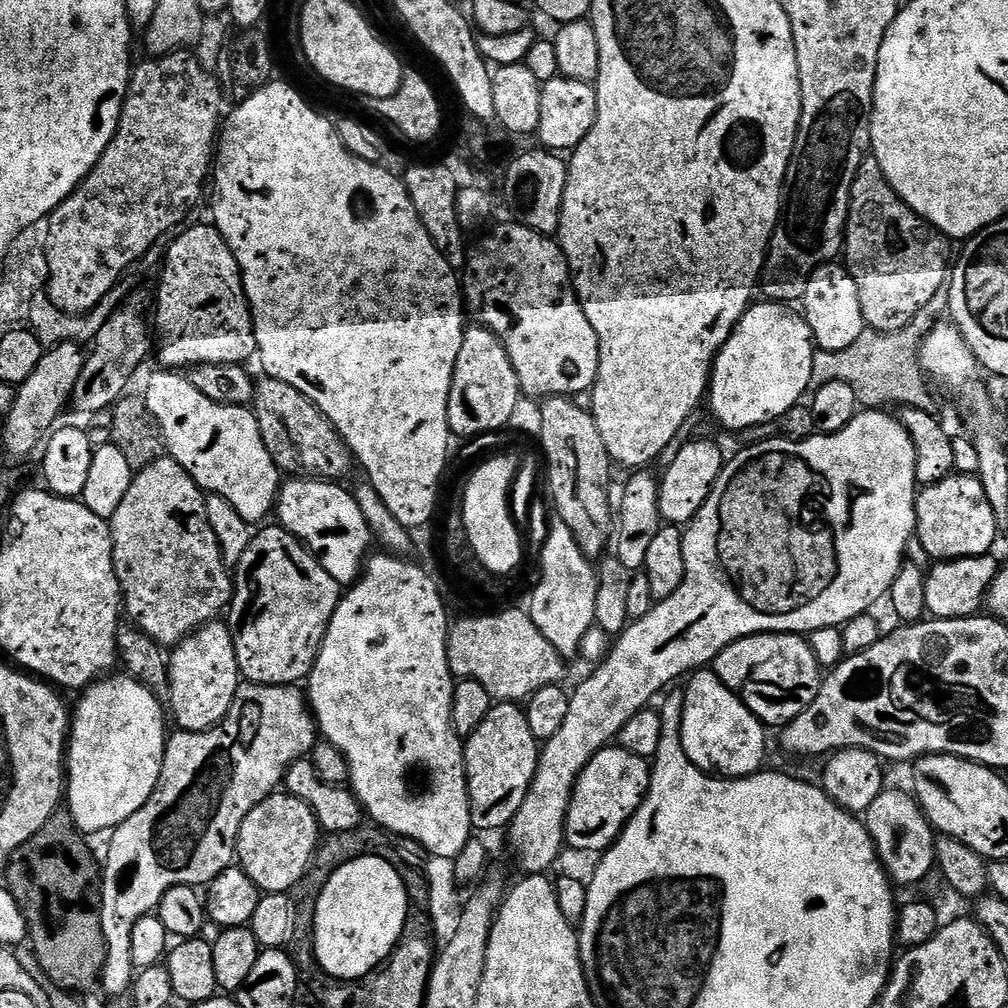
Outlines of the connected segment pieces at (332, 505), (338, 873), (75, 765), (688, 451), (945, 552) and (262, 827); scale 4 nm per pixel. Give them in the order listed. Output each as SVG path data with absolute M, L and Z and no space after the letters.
M285 479L280 485L280 492L276 498L274 516L275 519L280 519L277 520L279 527L285 528L291 536L301 540L305 548L316 555L322 570L326 570L326 574L330 574L334 582L338 582L341 586L351 586L360 579L360 574L366 567L366 557L370 552L368 547L373 547L374 537L368 528L366 518L362 518L362 510L358 510L355 495L349 489L347 492L344 486L343 483L330 480Z
M376 855L360 856L334 870L318 898L310 935L321 973L338 974L338 978L360 976L392 948L400 924L406 924L410 907L406 886L395 863Z
M127 674L109 675L107 678L101 678L95 684L83 689L80 705L77 706L76 712L74 708L74 719L70 724L70 743L66 748L66 808L71 812L72 820L76 823L76 827L81 833L88 832L104 832L116 828L122 822L126 822L126 818L130 818L130 814L138 814L138 810L142 810L142 806L146 806L146 798L150 798L150 794L154 794L154 786L158 786L158 778L162 770L162 762L164 761L164 745L166 743L166 731L164 732L164 716L166 720L166 712L162 709L161 701L154 698L154 694L150 694L150 690L146 690L146 686L142 686L133 676Z
M692 438L680 449L675 449L676 457L668 464L664 476L659 477L660 493L658 494L658 510L660 519L668 526L687 526L696 517L698 510L710 498L713 486L718 482L720 472L726 463L726 455L712 440Z
M953 474L942 482L919 489L916 498L916 534L924 552L933 561L961 560L971 556L987 556L996 544L996 515L975 475Z
M280 790L268 796L246 818L242 821L242 826L238 830L238 840L236 842L236 860L241 870L258 886L261 893L283 892L291 893L292 887L306 874L306 870L312 864L312 856L316 853L322 839L322 829L316 820L314 810L305 800L299 800L288 795L287 791Z

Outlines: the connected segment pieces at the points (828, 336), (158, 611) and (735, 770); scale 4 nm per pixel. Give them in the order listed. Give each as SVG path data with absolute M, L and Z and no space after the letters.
M836 262L821 264L812 271L806 286L804 287L804 299L802 301L802 315L812 331L815 347L820 352L841 352L846 346L854 346L858 338L866 330L864 315L862 314L862 302L858 302L858 288L854 286L854 280L850 278L848 269Z
M163 458L152 461L144 469L137 471L130 482L130 490L126 490L126 498L122 498L122 506L118 506L118 510L114 510L112 519L112 553L114 554L114 570L116 577L120 583L120 594L122 597L122 608L135 627L140 628L154 642L161 646L175 646L180 644L191 633L197 632L203 624L213 623L217 619L216 616L225 611L232 603L232 590L234 587L233 577L230 575L229 565L225 564L220 547L218 546L218 538L214 534L214 530L210 526L210 522L206 518L206 496L200 487L194 482L194 478L190 478L190 474L183 468L180 463L171 458Z
M697 670L687 677L686 683L688 688L683 689L684 693L684 709L682 710L682 722L680 723L680 737L682 738L682 746L686 750L686 758L690 758L690 762L695 768L700 768L708 775L717 778L727 778L730 780L739 780L742 776L754 776L757 772L761 771L764 760L764 731L765 725L760 719L753 714L741 701L740 697L728 689L723 682L716 676L715 671L712 670Z

